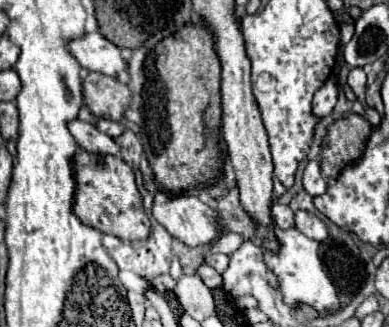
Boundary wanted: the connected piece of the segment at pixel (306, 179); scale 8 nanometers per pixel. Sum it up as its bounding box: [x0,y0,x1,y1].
[302,160,326,196]

